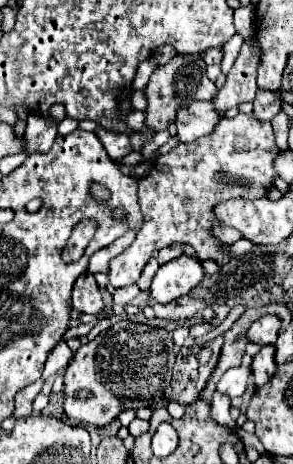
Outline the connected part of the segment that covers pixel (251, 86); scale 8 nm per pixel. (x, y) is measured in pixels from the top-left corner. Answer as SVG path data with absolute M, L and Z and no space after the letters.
M247 38L239 58L235 60L231 72L227 74L225 86L219 90L215 102L215 108L219 114L225 114L225 110L239 106L243 102L251 102L257 92L257 66L261 64L261 50L257 50L257 38Z

